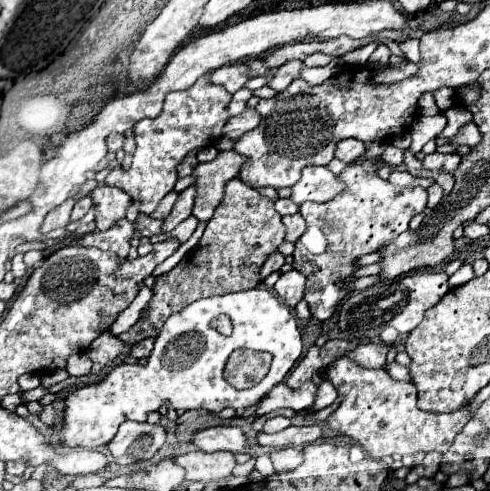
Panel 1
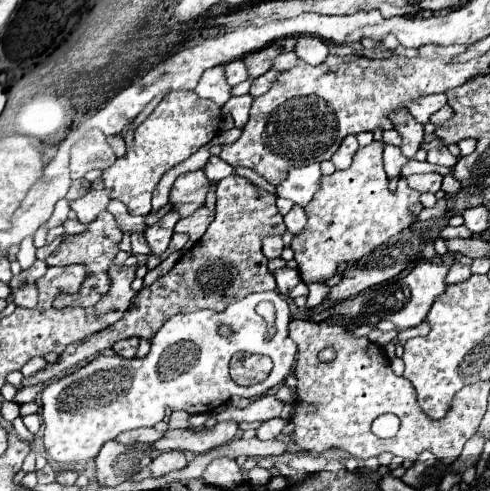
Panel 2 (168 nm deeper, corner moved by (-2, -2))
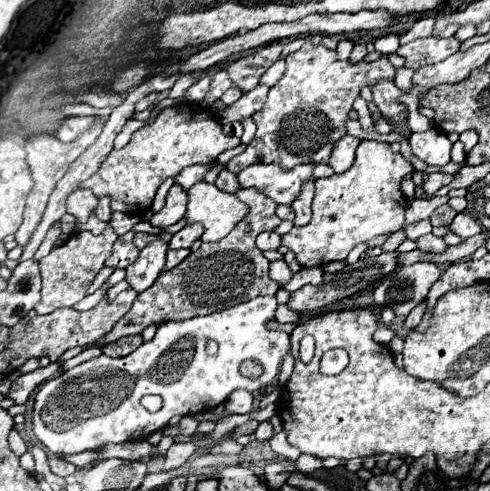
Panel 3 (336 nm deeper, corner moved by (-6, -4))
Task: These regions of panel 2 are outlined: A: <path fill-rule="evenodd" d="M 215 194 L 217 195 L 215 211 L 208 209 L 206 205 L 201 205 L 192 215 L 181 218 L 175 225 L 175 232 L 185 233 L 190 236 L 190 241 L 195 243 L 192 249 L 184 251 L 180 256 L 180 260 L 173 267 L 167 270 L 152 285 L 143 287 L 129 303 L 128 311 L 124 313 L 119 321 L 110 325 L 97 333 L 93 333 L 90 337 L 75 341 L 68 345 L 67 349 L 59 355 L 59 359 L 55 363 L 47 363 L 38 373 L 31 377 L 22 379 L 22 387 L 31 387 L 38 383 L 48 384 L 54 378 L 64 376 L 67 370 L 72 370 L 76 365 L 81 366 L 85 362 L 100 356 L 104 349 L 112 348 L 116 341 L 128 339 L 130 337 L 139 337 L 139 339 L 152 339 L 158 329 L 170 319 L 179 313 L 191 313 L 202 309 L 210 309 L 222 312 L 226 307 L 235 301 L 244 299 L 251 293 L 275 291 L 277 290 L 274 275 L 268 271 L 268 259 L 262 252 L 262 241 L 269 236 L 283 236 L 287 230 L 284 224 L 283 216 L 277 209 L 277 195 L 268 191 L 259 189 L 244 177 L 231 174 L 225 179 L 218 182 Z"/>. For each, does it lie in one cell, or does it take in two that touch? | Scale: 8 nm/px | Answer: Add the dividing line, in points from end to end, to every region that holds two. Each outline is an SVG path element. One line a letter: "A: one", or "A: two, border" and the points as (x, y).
A: two, border (215, 211), (214, 218), (195, 244)

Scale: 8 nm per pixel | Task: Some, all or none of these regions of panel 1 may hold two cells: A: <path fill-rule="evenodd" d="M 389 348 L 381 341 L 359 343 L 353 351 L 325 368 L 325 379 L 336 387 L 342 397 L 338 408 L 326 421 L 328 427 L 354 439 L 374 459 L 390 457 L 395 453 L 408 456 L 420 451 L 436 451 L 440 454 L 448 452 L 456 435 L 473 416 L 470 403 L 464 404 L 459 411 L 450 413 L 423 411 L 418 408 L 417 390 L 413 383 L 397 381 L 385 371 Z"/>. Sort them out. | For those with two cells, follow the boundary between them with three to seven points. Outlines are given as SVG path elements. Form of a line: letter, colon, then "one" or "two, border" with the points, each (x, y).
A: two, border (345, 356), (365, 368), (385, 369)

